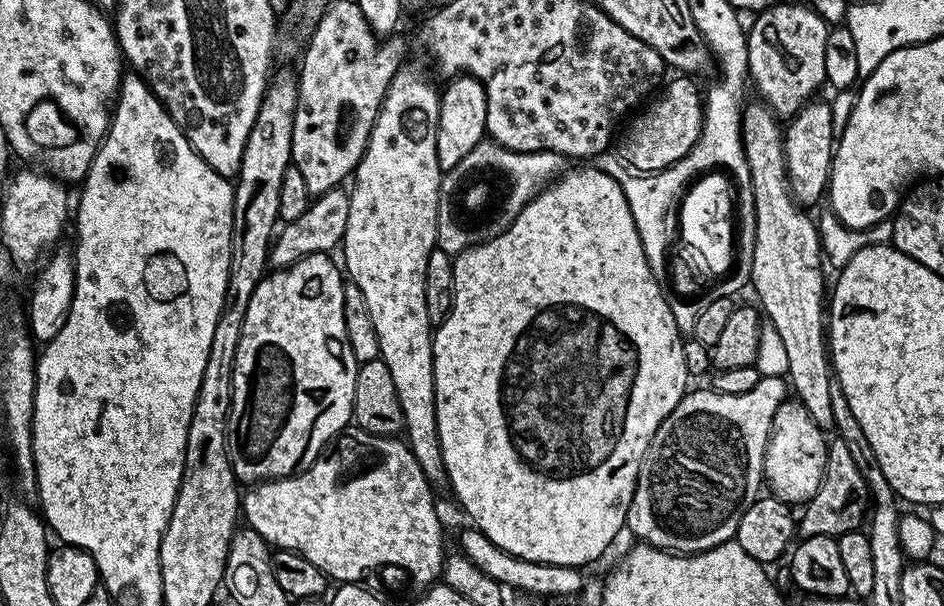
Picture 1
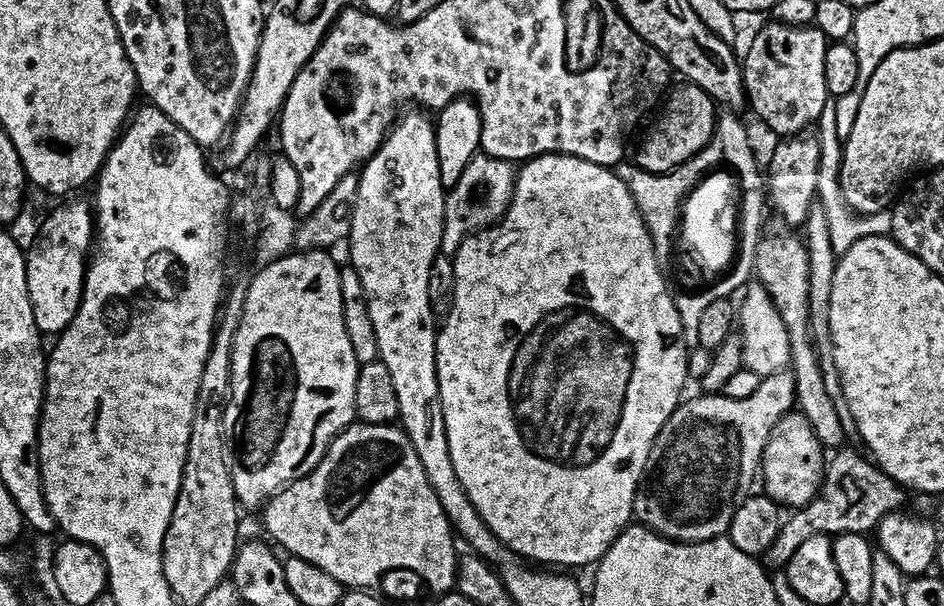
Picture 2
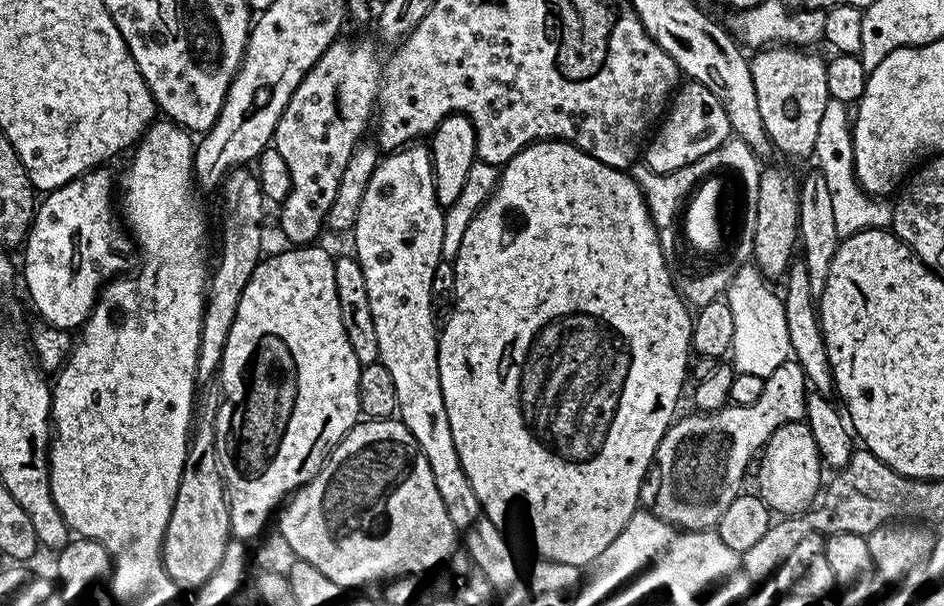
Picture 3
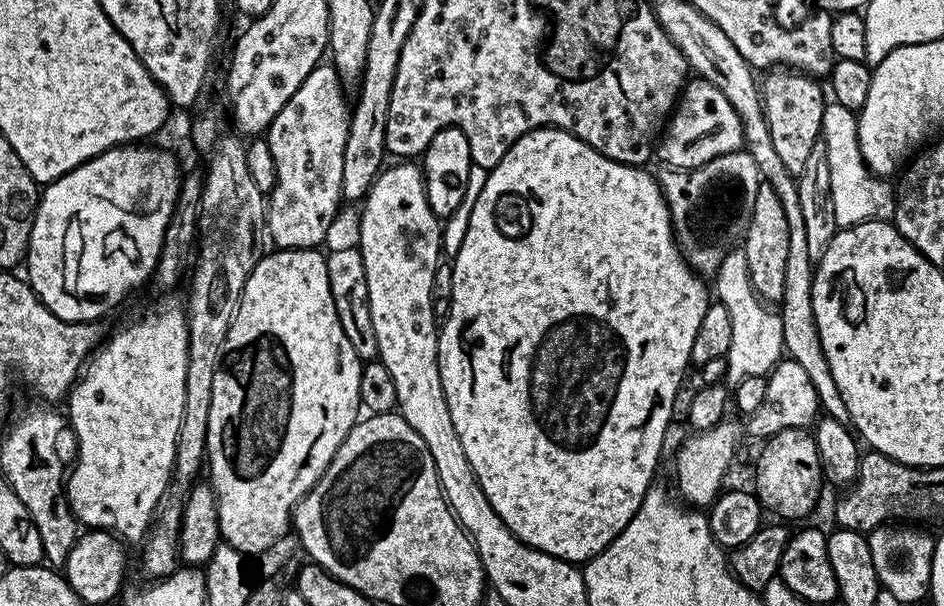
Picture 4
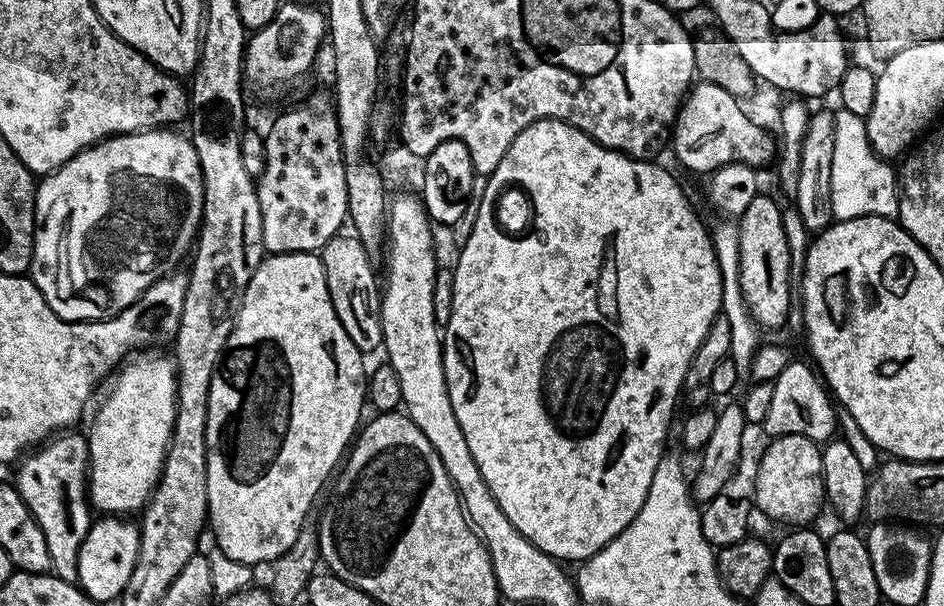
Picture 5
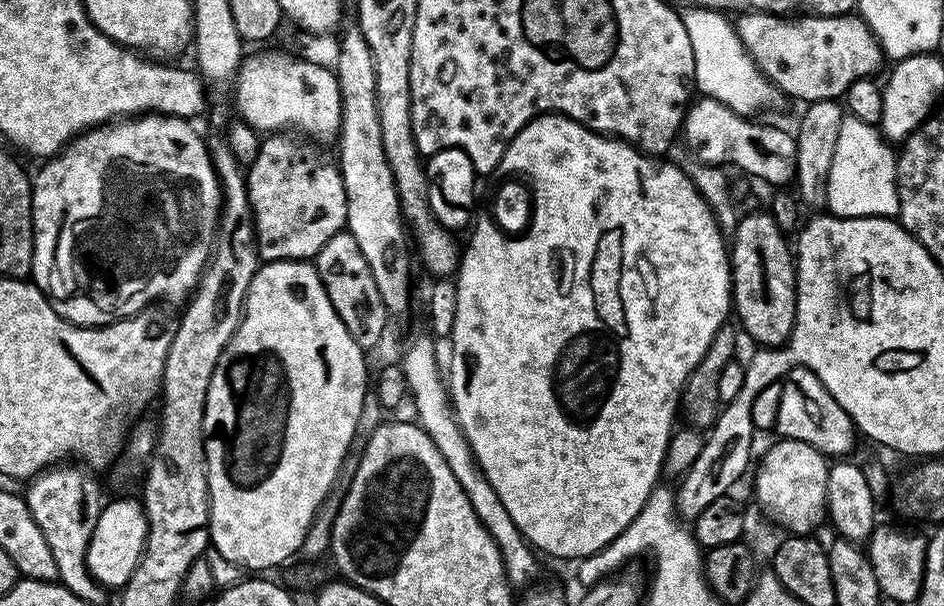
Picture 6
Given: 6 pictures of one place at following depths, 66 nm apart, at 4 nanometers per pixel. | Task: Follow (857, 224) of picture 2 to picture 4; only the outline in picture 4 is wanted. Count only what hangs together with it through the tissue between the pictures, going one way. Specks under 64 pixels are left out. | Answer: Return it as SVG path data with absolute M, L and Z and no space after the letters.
M835 102L825 103L822 143L826 146L826 158L830 162L830 198L834 202L834 218L840 228L849 228L851 224L861 224L870 218L891 217L896 202L893 185L883 176L875 176L862 158L862 150L858 142L857 119L857 113L846 110L846 106Z

